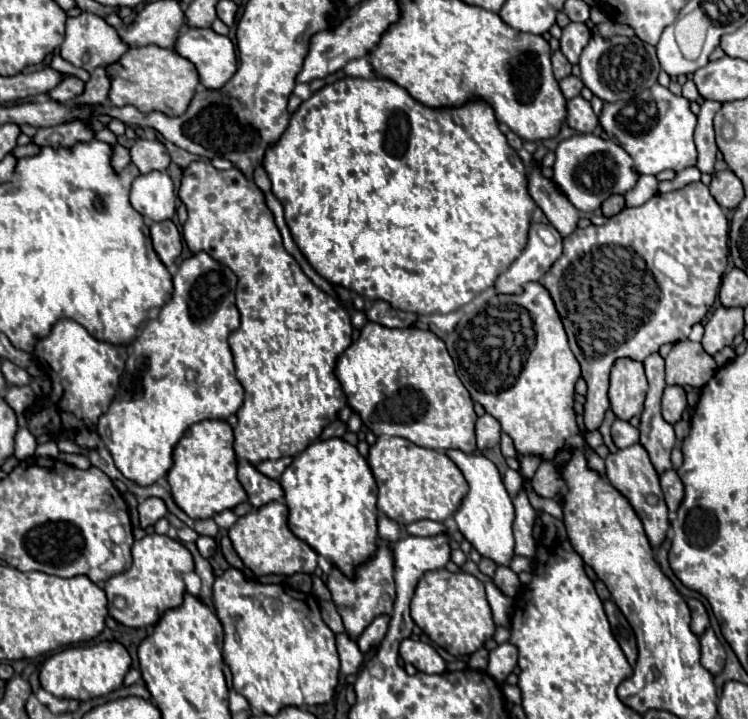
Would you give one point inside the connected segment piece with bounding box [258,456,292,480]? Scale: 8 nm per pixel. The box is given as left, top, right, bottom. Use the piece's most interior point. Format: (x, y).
(272, 468)

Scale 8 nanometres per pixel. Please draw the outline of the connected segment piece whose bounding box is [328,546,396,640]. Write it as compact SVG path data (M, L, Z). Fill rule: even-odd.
M384 546L378 548L374 558L370 558L364 566L356 570L356 580L352 582L346 578L340 570L332 570L328 578L328 590L332 594L332 602L338 608L338 614L342 616L344 622L344 632L348 638L358 640L358 636L366 630L366 626L380 614L392 612L396 590L394 590L394 562L392 562L392 552Z

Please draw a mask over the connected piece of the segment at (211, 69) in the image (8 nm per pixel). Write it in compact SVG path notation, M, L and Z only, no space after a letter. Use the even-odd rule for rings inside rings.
M184 28L184 30L186 32L182 32L178 36L178 40L176 40L176 52L180 56L188 58L198 68L200 82L206 88L212 88L212 90L222 88L232 78L232 74L236 72L236 50L234 50L234 44L230 42L228 36L216 34L212 28Z

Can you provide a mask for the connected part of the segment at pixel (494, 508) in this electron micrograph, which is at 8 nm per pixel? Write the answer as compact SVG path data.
M448 450L446 456L460 468L470 488L462 500L460 510L454 516L458 530L482 556L492 558L498 566L508 566L514 556L514 536L512 536L514 506L496 466L486 456L464 454L460 450Z

